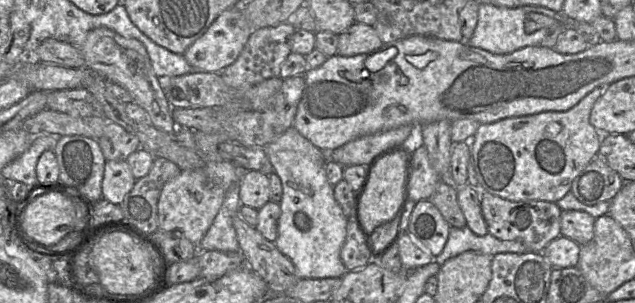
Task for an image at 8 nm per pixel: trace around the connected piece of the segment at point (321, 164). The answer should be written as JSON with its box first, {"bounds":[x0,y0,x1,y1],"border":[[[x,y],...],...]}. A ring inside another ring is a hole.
{"bounds":[265,126,349,279],"border":[[[293,126],[270,142],[265,150],[283,187],[278,236],[274,242],[278,250],[291,260],[300,279],[342,278],[347,269],[340,252],[349,219],[337,203],[334,186],[327,179],[328,152],[315,147]]]}

